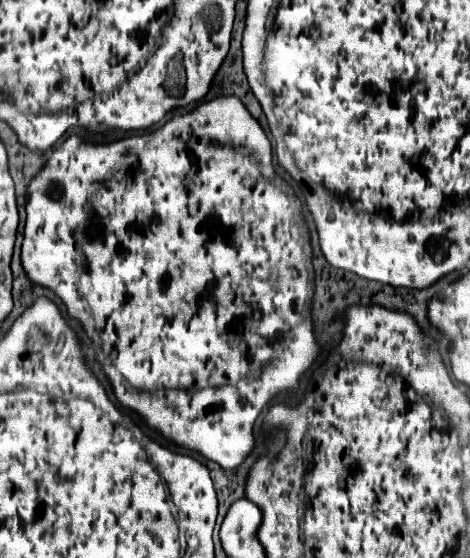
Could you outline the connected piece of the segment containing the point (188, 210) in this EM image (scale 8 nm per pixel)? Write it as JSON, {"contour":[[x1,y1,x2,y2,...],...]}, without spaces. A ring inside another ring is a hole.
{"contour":[[222,96,198,104,192,112,174,114,162,128,156,128,154,132,132,134,130,138,114,140,110,144,98,144,72,134,50,154,26,190,28,218,22,242,22,268,28,280,32,284,50,288,66,304,68,316,82,324,86,336,92,342,92,348,100,352,100,358,108,360,112,366,102,370,120,406,136,412,146,422,146,426,158,432,162,438,216,462,224,470,236,470,252,454,256,446,254,422,258,420,260,412,278,394,296,394,302,376,316,362,322,350,320,342,316,340,312,322,314,270,310,270,304,260,302,202,294,188,282,180,276,170,272,178,266,172,270,166,268,162,272,146,262,130,264,128,260,122,250,116,238,96],[78,300,82,300,82,308,78,308],[306,318,308,326,302,326]]}

